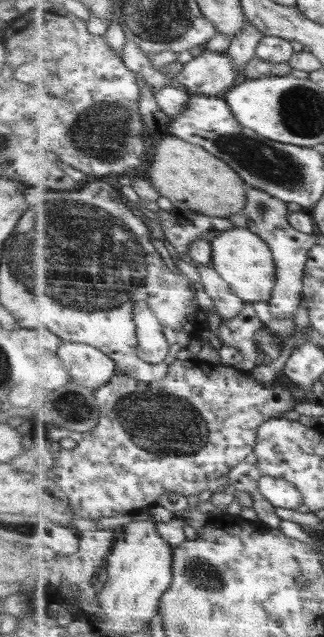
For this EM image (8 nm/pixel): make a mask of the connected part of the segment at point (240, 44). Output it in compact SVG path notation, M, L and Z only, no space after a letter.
M248 21L248 25L244 30L231 41L228 51L232 55L233 61L238 65L240 73L245 73L245 67L249 65L249 61L253 57L257 57L259 44L264 40L265 35L252 21Z

